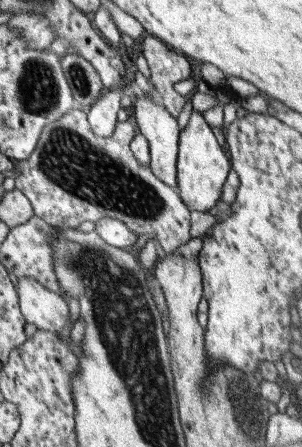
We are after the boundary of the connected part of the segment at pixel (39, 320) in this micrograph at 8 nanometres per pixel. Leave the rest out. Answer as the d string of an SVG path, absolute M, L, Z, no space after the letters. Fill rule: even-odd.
M31 277L17 278L20 310L27 322L55 334L72 327L68 301L63 295L53 293Z

